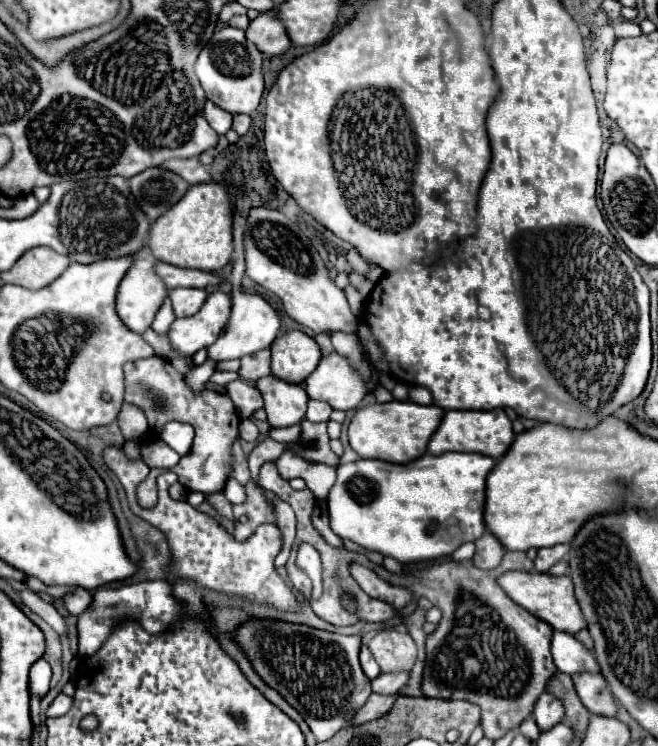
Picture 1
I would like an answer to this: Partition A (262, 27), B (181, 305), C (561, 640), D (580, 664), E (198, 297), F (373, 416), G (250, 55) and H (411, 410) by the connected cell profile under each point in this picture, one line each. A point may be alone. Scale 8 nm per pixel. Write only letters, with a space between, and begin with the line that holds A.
A
B E
C D
F H
G

